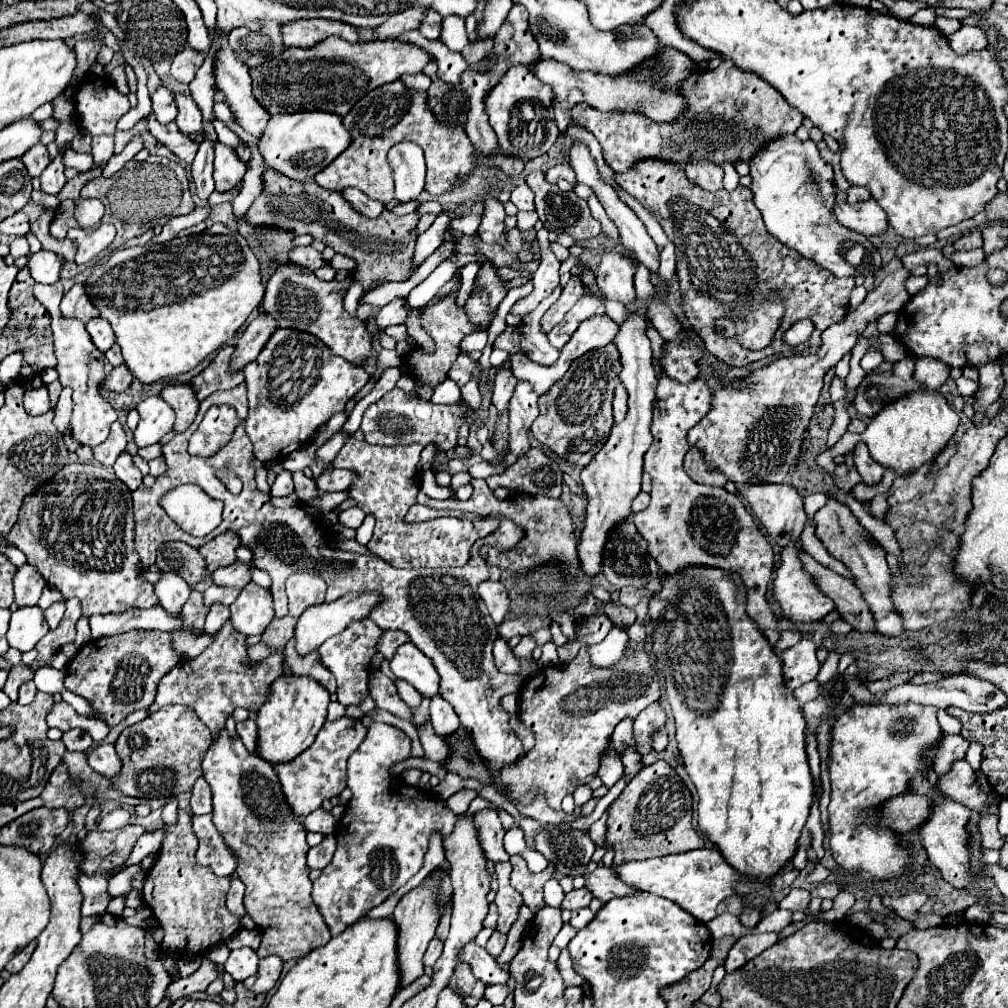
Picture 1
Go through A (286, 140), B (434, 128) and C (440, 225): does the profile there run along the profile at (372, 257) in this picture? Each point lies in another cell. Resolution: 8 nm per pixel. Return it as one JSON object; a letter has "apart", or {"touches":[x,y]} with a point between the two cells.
{"A":{"touches":[287,176]},"B":{"touches":[325,188]},"C":{"touches":[413,253]}}

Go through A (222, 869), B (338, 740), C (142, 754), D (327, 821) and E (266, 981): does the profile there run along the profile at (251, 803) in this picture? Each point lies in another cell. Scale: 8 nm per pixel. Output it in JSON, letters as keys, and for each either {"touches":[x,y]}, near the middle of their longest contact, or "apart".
{"A":{"touches":[224,842]},"B":{"touches":[283,793]},"C":{"touches":[202,758]},"D":{"touches":[303,825]},"E":{"touches":[273,954]}}

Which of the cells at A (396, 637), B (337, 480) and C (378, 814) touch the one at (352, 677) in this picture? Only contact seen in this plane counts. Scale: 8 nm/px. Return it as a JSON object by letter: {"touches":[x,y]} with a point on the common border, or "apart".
{"A":{"touches":[379,640]},"B":"apart","C":"apart"}

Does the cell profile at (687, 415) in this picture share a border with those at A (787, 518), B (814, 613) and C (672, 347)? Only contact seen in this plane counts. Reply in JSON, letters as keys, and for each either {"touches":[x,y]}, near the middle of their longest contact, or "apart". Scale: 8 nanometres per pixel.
{"A":{"touches":[755,519]},"B":{"touches":[773,575]},"C":{"touches":[677,380]}}

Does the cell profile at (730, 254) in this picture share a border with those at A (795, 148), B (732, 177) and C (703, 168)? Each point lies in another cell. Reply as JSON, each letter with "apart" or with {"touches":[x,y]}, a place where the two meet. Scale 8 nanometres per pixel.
{"A":{"touches":[792,248]},"B":{"touches":[730,190]},"C":{"touches":[697,184]}}

